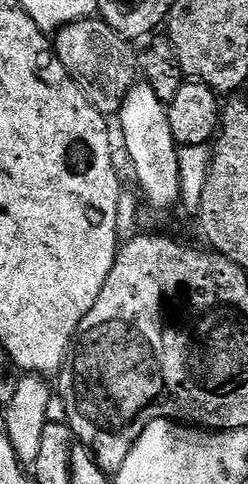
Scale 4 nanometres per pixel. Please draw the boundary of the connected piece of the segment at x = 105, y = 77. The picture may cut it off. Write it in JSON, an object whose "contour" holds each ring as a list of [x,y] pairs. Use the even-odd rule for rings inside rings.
{"contour":[[[98,16],[82,18],[79,22],[62,26],[53,38],[53,49],[61,64],[65,64],[65,72],[77,84],[77,88],[81,88],[85,100],[89,100],[89,104],[93,104],[93,108],[97,108],[97,112],[104,116],[118,115],[126,96],[140,77],[137,50],[131,46],[134,45],[117,32],[113,32],[113,28],[109,28],[109,24],[105,24]]]}

